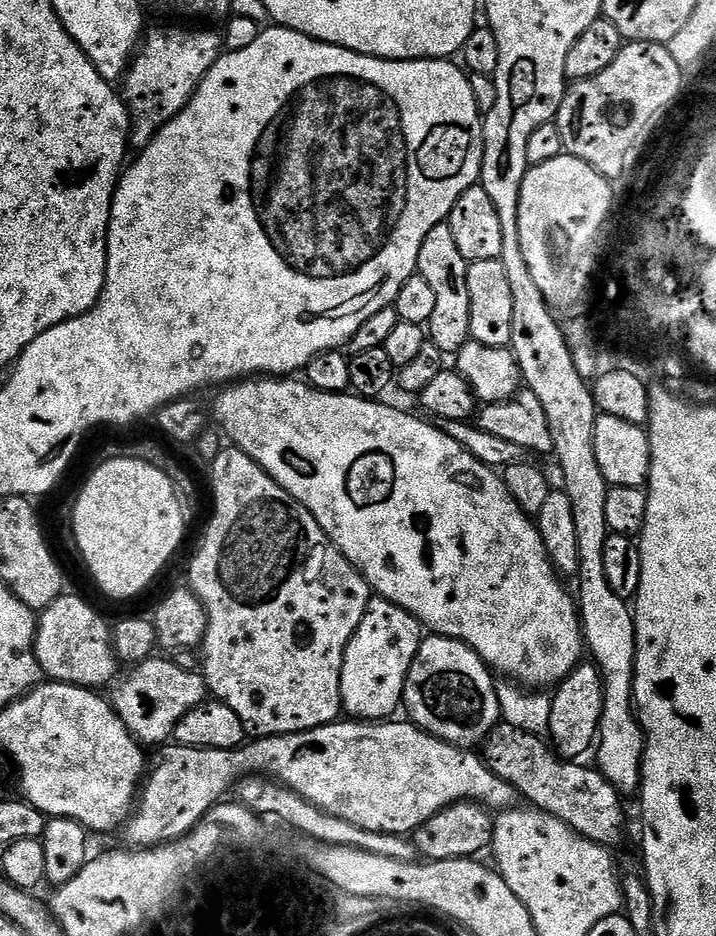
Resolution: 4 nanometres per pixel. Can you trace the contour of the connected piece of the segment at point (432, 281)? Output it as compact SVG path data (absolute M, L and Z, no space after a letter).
M448 223L434 226L418 250L416 271L434 290L434 318L426 325L426 336L431 344L445 354L454 354L470 338L470 286L466 286L469 260L462 258L458 242L454 242L454 230Z

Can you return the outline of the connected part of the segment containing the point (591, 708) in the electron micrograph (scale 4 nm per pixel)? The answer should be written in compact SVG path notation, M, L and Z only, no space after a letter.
M581 662L576 665L566 679L561 680L552 696L548 732L551 747L556 756L566 761L579 761L593 751L598 740L600 719L604 709L604 680L600 669L592 662Z

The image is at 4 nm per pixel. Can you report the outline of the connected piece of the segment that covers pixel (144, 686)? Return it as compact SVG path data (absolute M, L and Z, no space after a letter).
M153 658L135 665L129 671L132 673L115 685L117 688L114 707L118 718L144 746L160 743L163 745L171 741L176 731L176 723L186 718L190 710L205 703L210 696L208 683L199 671L182 670L182 666L178 666L172 658L160 659Z

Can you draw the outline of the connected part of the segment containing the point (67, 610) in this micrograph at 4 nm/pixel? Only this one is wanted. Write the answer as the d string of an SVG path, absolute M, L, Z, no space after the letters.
M60 595L50 607L39 613L36 622L36 661L49 681L73 684L79 688L103 689L103 684L111 685L117 679L118 669L116 655L112 653L109 621L104 621L82 597L68 595Z

